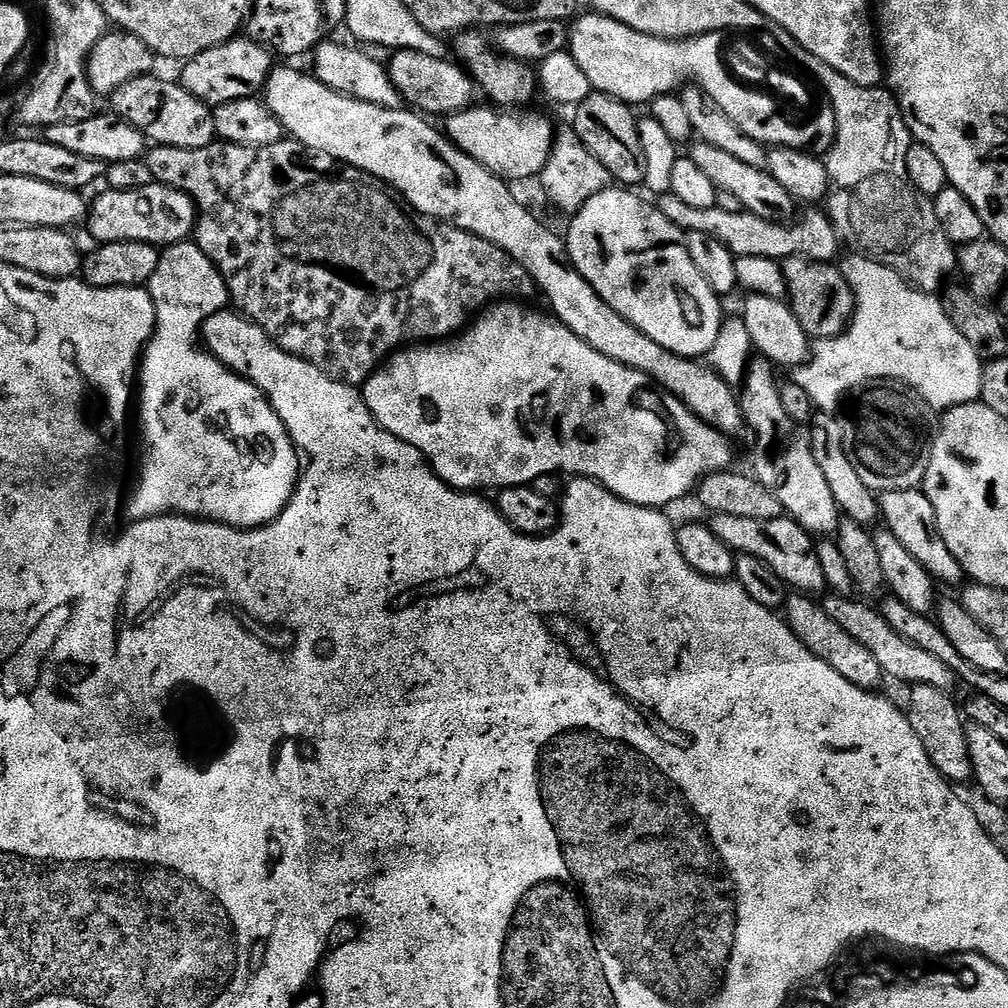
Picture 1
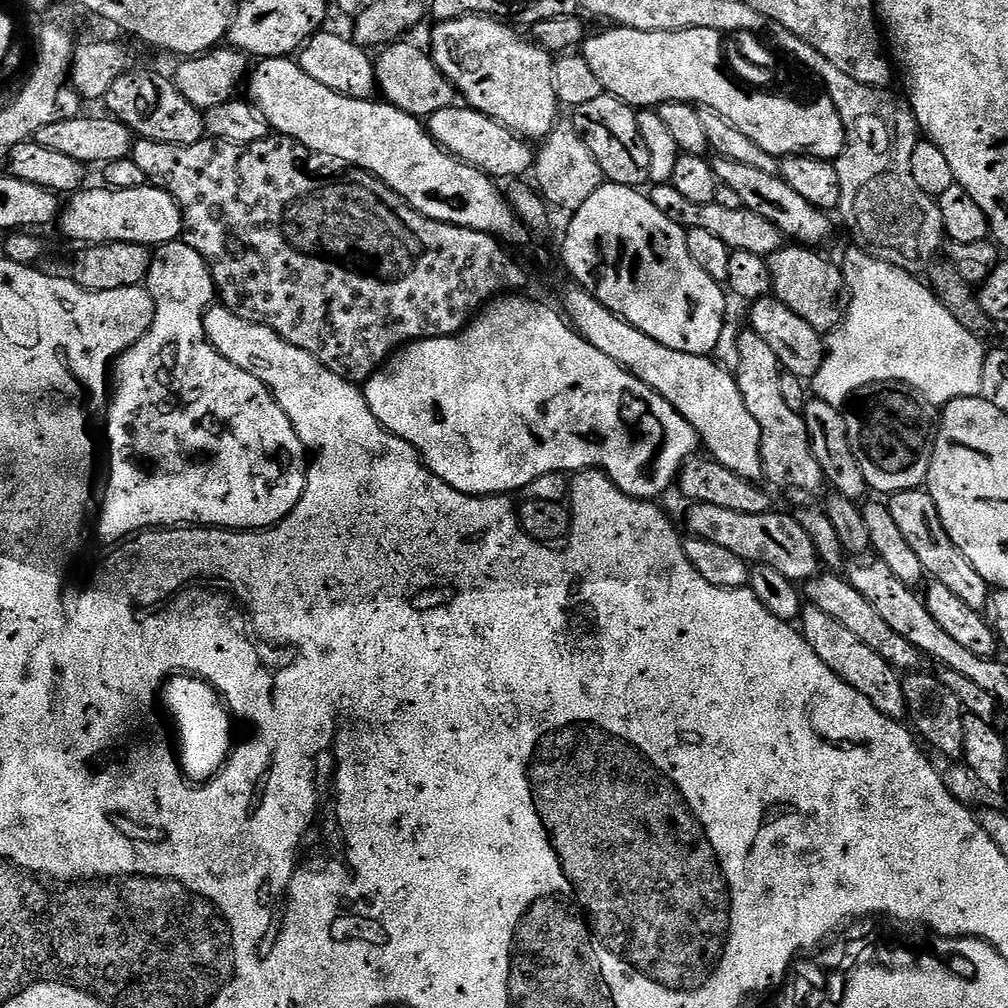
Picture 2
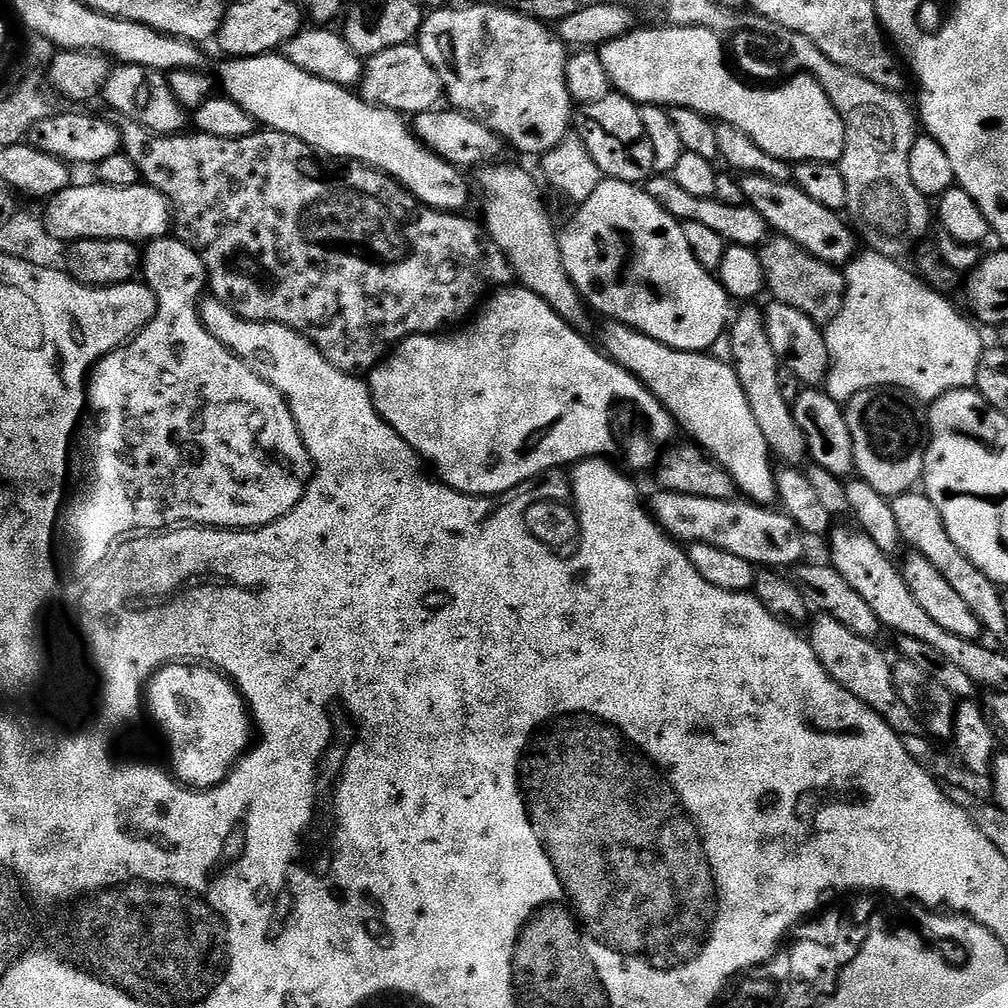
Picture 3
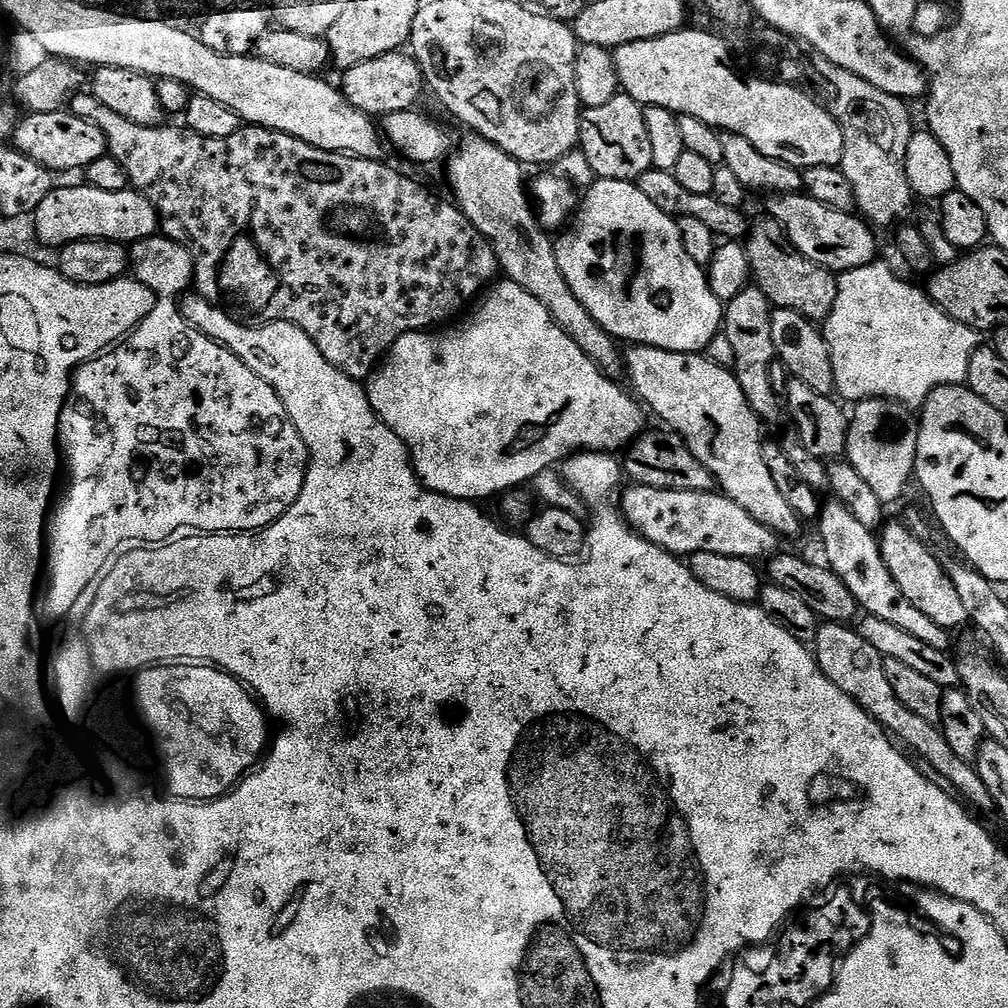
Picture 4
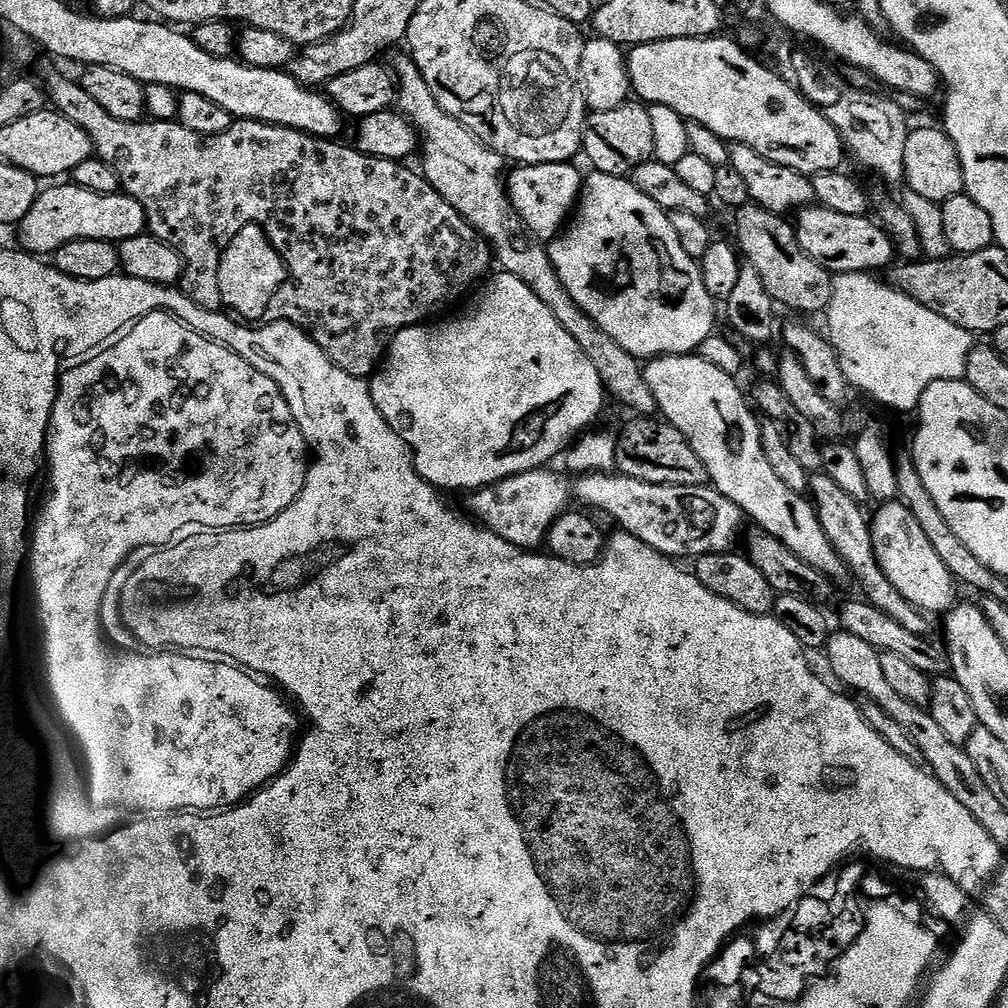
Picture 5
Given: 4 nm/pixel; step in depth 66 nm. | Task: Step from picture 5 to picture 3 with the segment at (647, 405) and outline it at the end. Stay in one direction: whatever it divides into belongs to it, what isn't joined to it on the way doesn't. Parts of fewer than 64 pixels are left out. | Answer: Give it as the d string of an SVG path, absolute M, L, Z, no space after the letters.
M493 162L479 169L480 196L484 199L482 227L498 246L498 250L506 254L519 287L538 294L538 298L542 298L542 302L546 302L546 306L550 306L550 310L554 310L554 314L563 318L571 328L581 334L588 334L593 317L570 274L566 274L560 253L558 227L544 205L540 184L526 169L504 163Z

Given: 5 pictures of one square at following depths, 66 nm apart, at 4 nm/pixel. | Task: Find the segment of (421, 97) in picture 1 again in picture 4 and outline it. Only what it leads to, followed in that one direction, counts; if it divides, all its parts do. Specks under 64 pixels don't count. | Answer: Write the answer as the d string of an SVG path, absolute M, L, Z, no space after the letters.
M407 51L382 54L382 58L374 58L370 62L358 62L358 66L343 69L344 97L354 106L354 110L362 110L373 118L383 118L399 112L411 112L417 107L420 95L426 92L424 72L416 57Z

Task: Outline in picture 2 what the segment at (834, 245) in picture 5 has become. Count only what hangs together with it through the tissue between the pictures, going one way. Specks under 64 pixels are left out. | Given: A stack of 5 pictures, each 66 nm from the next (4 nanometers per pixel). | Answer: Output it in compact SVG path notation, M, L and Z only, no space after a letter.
M723 158L713 159L712 169L720 184L730 186L730 190L737 192L744 207L766 218L766 222L773 224L789 241L800 246L821 246L831 238L833 217L820 208L810 206L806 198L800 197L791 186L786 186L780 175L766 174L762 170L754 170L754 166Z

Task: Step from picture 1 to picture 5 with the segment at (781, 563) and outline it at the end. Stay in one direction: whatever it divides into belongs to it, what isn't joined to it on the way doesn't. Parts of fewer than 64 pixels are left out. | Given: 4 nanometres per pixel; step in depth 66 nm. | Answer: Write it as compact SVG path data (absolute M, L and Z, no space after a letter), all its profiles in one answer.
M585 472L577 475L576 496L582 503L588 504L589 509L606 510L616 519L617 525L631 536L637 536L646 546L658 550L669 558L689 556L695 558L711 552L726 552L733 547L736 535L740 532L742 513L740 508L730 502L715 488L699 484L698 486L674 486L673 484L655 484L642 482L633 476L613 474L612 472Z

